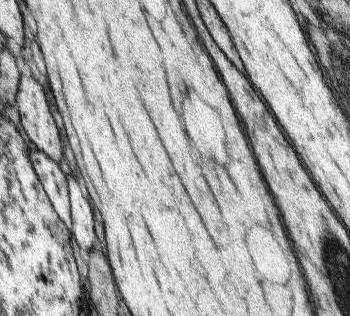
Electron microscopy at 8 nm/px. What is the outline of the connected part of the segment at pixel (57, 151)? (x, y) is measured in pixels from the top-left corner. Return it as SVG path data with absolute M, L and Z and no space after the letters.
M23 76L18 96L22 126L30 139L58 163L65 160L65 146L55 122L47 92L40 80Z

